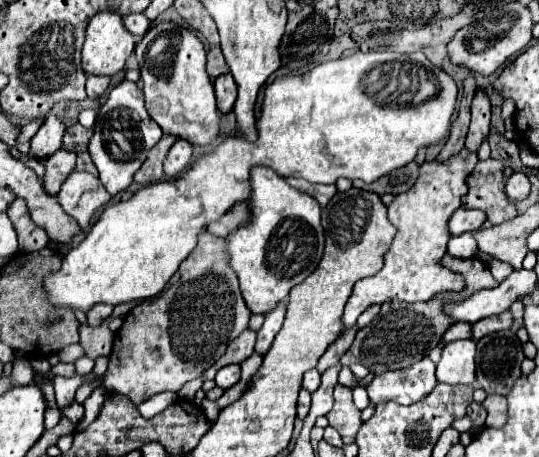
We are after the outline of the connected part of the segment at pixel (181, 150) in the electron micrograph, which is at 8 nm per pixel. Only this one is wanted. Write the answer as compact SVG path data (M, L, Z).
M177 139L175 145L169 149L167 159L165 159L165 175L167 177L177 177L179 173L183 173L191 161L191 145L185 143L183 139Z

